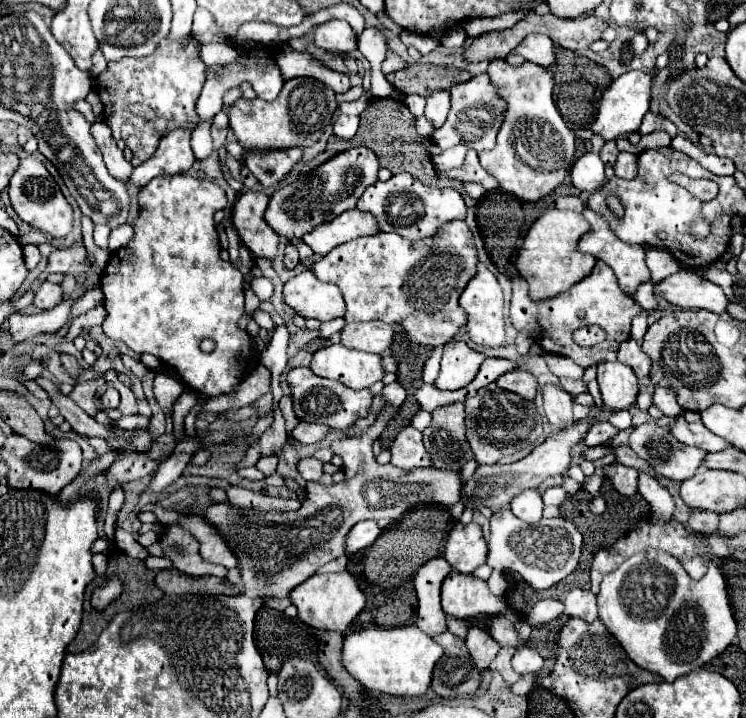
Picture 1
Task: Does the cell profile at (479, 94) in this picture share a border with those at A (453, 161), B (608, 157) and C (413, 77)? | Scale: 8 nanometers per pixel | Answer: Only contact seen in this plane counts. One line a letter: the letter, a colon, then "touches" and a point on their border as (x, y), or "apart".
A: touches (460, 144)
B: apart
C: touches (460, 82)

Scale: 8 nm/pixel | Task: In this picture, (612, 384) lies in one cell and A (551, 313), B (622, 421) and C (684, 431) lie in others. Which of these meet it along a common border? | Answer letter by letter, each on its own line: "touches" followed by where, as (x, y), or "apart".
A: touches (607, 360)
B: touches (620, 409)
C: apart

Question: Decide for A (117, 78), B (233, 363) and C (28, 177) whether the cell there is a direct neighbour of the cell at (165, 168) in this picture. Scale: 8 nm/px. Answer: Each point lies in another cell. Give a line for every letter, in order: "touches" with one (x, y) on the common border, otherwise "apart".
A: touches (161, 139)
B: touches (160, 176)
C: apart

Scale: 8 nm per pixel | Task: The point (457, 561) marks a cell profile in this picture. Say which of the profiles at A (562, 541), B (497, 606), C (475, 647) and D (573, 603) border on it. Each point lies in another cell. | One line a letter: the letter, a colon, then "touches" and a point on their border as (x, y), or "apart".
A: touches (487, 552)
B: touches (461, 572)
C: apart
D: apart

